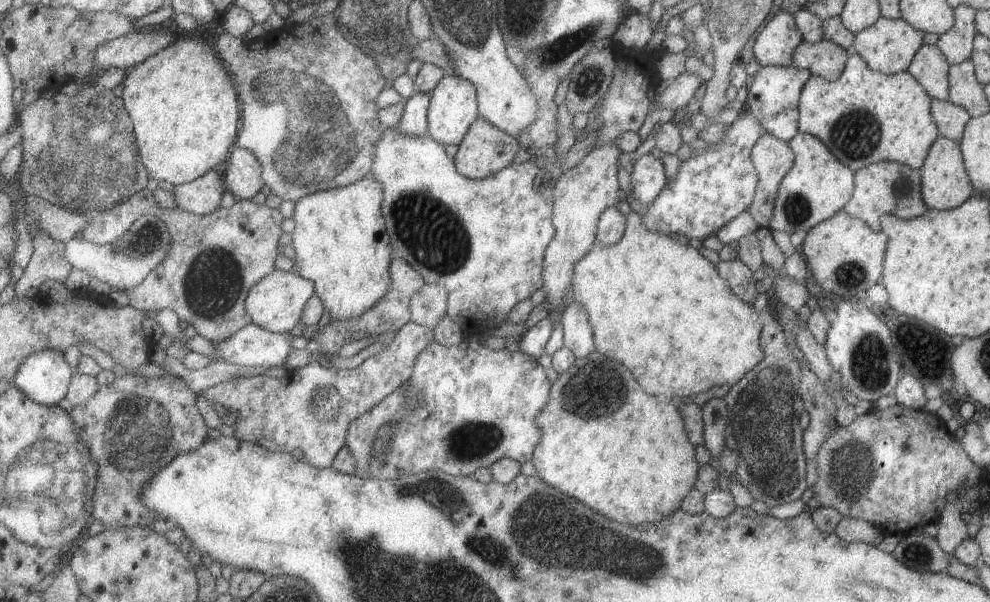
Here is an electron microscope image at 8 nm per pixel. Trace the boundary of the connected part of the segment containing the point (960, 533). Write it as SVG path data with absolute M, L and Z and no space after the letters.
M958 497L953 504L946 503L937 520L937 533L934 536L941 550L948 555L953 555L957 545L967 536L967 526L961 520L961 504Z

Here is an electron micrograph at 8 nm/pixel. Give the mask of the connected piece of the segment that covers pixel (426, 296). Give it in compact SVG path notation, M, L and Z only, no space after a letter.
M426 284L412 298L412 321L435 330L448 315L449 291L443 285Z

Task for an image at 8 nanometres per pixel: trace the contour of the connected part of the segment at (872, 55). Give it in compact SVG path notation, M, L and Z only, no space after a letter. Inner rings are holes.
M879 17L871 26L854 34L852 49L873 72L892 75L907 70L913 55L923 44L921 41L923 35L923 31L909 26L902 18L886 19Z

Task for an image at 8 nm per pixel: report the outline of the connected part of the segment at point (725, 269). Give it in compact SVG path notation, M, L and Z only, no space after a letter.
M738 258L733 261L719 261L714 264L714 267L731 292L745 304L753 307L757 292L755 281L751 277L751 270Z

